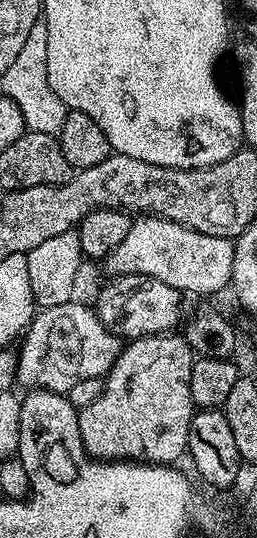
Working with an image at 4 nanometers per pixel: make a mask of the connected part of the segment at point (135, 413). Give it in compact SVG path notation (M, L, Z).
M162 334L159 336L141 336L138 340L130 340L124 345L117 361L113 363L113 369L108 376L104 377L105 389L91 402L91 406L80 409L77 413L79 418L79 434L83 438L83 446L89 451L95 460L123 460L126 462L144 462L146 464L163 464L173 466L178 463L180 456L186 455L189 447L189 431L191 430L191 418L195 411L195 405L191 398L191 366L195 359L193 348L185 341L181 334Z

